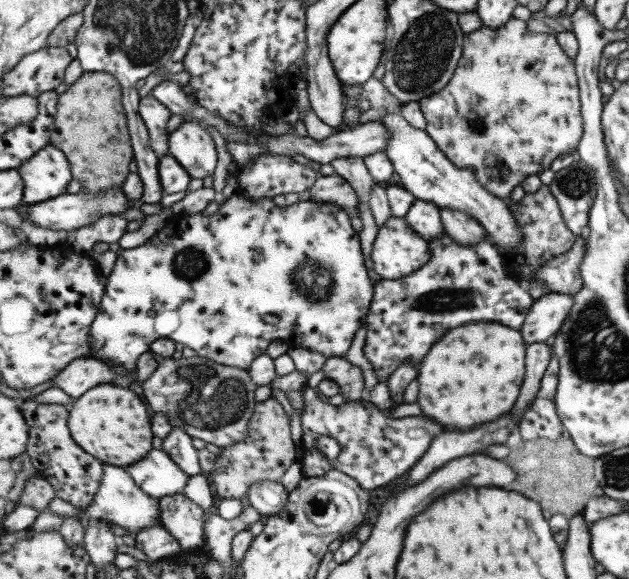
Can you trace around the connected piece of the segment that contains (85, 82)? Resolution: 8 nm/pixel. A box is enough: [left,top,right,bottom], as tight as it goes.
[51,71,135,195]

